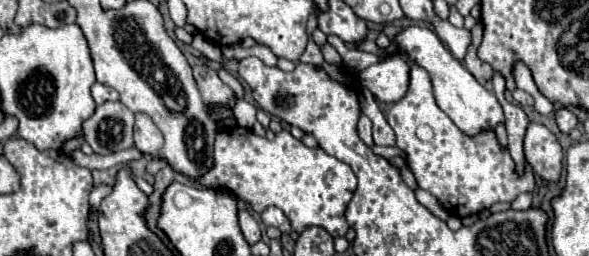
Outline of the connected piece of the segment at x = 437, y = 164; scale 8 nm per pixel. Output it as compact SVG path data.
M412 66L410 90L386 114L388 124L396 132L396 146L406 154L408 166L422 190L438 198L442 208L458 218L488 210L496 202L512 202L522 192L534 192L536 180L532 168L526 164L524 174L516 172L506 146L500 146L496 132L486 130L468 136L438 108L430 76L426 70Z

